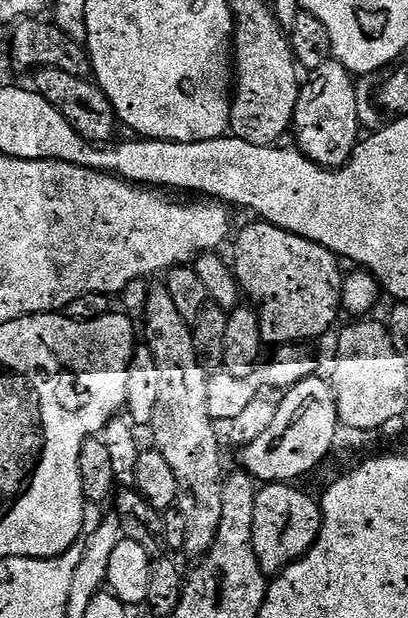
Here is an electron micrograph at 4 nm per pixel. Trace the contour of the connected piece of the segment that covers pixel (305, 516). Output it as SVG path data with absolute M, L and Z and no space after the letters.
M268 482L256 493L254 502L254 554L265 577L272 578L284 571L289 564L300 560L314 546L322 530L324 515L320 512L317 497L307 496L302 489L292 482Z

